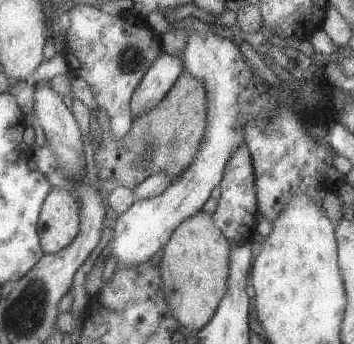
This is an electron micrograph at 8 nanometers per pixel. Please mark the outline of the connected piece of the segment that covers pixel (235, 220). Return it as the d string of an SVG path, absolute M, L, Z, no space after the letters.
M240 144L240 148L234 150L232 158L228 160L224 175L220 182L222 194L218 201L218 209L212 217L216 220L216 225L228 241L252 242L254 234L257 232L258 224L258 200L255 188L255 175L251 160L251 155L246 144Z

